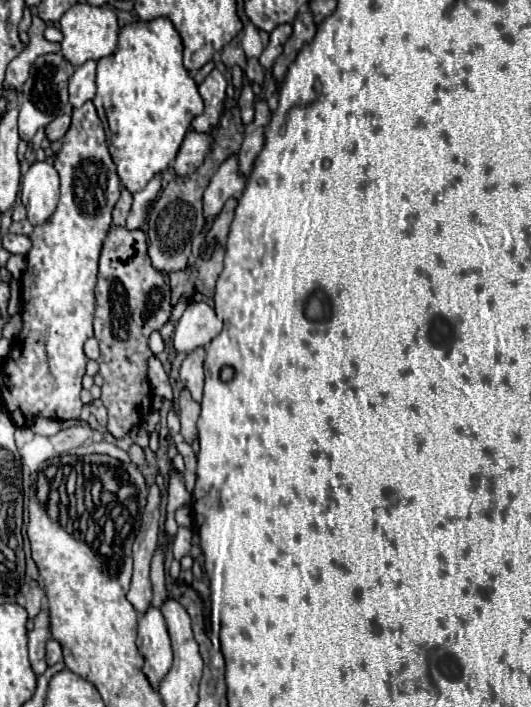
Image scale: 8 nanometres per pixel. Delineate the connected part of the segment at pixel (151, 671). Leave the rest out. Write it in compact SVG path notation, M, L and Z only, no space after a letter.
M149 606L143 616L139 616L139 638L137 646L145 658L143 672L149 682L157 688L159 680L171 668L171 642L167 634L167 624L159 608Z

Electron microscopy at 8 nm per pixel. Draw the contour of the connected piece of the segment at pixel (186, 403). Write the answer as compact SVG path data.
M187 390L181 392L179 396L179 420L181 420L181 436L185 442L193 442L197 438L197 418L199 418L199 404L191 400L191 394Z

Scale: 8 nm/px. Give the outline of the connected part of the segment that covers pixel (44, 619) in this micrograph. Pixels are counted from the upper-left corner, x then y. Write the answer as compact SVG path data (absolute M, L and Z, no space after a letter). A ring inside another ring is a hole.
M43 608L35 620L33 620L33 630L29 632L29 660L35 670L35 674L43 674L47 664L45 664L45 644L51 638L51 624L49 624L49 610Z

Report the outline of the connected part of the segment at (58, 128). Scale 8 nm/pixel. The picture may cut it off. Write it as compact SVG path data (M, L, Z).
M63 114L63 116L55 118L55 120L45 128L45 136L47 136L47 140L49 140L49 142L57 142L57 140L61 140L61 138L65 136L69 124L71 124L71 116L69 116L69 114Z

